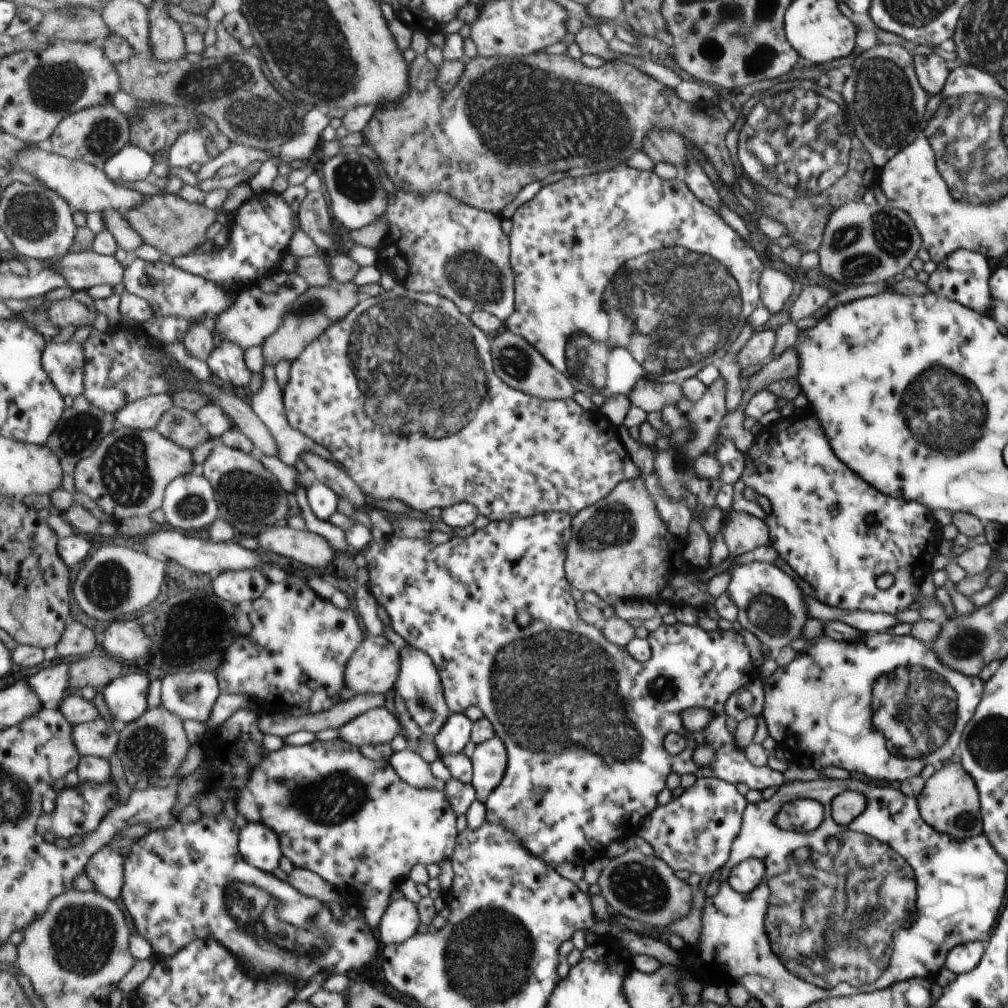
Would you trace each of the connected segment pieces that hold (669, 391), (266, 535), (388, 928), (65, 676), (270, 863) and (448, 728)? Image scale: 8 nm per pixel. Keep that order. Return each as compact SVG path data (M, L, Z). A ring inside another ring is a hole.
M649 377L638 379L626 395L628 402L649 413L660 411L664 405L674 405L682 397L676 383L658 384Z
M282 524L263 529L257 542L261 544L261 549L280 556L289 556L299 563L315 568L327 566L336 551L322 535L308 529L293 530Z
M398 896L386 908L385 916L382 916L377 926L377 936L380 936L384 945L400 943L416 934L419 922L415 903Z
M55 660L51 666L31 676L28 684L44 708L58 709L70 686L70 665Z
M248 822L241 828L240 853L249 864L269 873L284 856L279 834L263 822Z
M451 713L443 727L434 736L438 756L456 754L470 740L472 723L462 713Z

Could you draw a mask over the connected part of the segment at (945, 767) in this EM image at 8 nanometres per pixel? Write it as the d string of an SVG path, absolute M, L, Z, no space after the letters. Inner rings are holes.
M946 762L926 778L916 800L921 818L939 833L948 833L955 840L965 840L983 831L983 817L977 806L975 783L959 763Z

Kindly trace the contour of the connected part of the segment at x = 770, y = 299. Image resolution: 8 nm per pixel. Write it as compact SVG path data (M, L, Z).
M765 268L759 279L760 304L771 314L779 312L793 290L790 278L773 268Z

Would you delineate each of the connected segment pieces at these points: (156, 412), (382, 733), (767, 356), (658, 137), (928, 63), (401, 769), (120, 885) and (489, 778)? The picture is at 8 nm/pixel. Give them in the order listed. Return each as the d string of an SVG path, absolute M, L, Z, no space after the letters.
M164 393L129 402L115 416L121 426L140 430L156 429L161 418L173 408L173 396Z
M384 707L367 710L359 717L338 729L339 738L347 745L361 747L369 744L389 743L400 734L396 712L389 713Z
M773 330L753 331L751 337L740 347L735 356L741 369L756 366L758 363L760 366L768 364L773 358L775 337Z
M668 129L650 131L648 136L645 136L642 152L651 159L654 165L658 162L666 162L679 171L682 171L683 166L688 162L685 158L683 138Z
M935 52L929 56L913 56L913 65L916 66L916 76L921 89L929 96L938 94L949 72L943 58L936 55Z
M406 747L401 752L394 752L387 762L403 782L415 788L431 788L442 792L444 782L433 778L429 764L424 762L416 751Z
M107 844L91 857L85 874L103 896L120 902L124 891L126 860L119 850L113 850Z
M492 737L475 746L471 754L471 788L475 798L483 802L487 795L499 784L506 768L506 751L499 738Z

